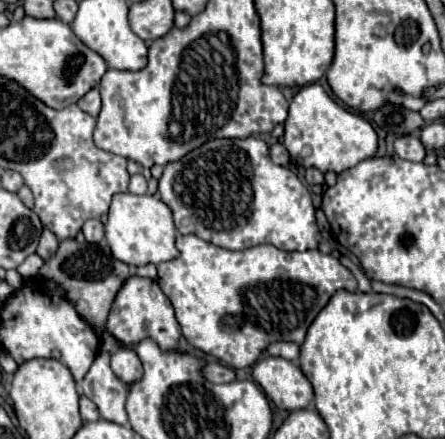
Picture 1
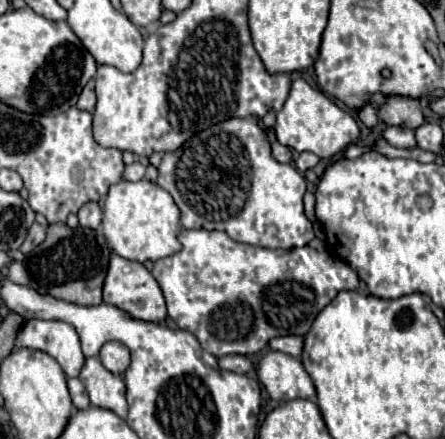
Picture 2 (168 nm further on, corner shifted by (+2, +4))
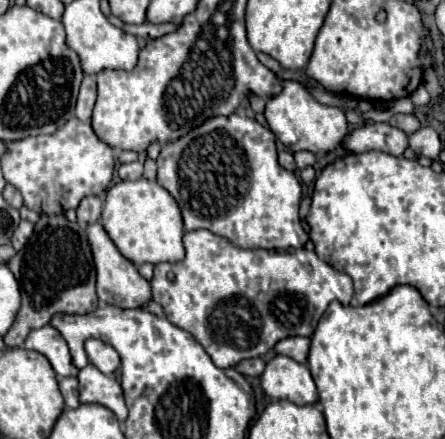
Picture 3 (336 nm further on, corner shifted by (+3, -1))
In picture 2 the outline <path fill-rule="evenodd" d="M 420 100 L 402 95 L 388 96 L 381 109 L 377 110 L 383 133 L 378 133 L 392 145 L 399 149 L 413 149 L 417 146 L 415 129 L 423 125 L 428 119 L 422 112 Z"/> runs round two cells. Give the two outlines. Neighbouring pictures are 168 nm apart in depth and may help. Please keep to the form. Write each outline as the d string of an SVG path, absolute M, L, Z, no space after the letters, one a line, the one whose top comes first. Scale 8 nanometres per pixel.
M392 95L388 96L385 105L377 110L378 119L383 126L401 126L415 130L428 120L422 108L420 100Z
M383 126L383 133L378 133L379 137L382 137L392 145L399 149L413 149L417 146L415 138L415 130L408 127L401 126Z

